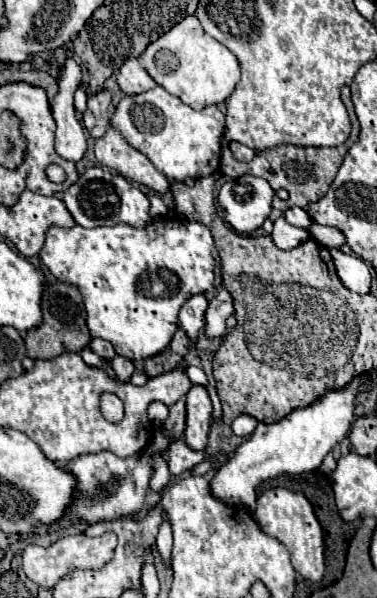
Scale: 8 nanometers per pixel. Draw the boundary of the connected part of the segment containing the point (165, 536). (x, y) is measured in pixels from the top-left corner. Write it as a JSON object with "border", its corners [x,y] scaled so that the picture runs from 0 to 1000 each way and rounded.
{"border":[[[432,863],[427,876],[422,876],[422,893],[416,893],[416,916],[422,916],[422,926],[432,930],[432,940],[438,940],[443,953],[454,950],[454,910],[459,910],[454,880],[448,880],[443,863]]]}

